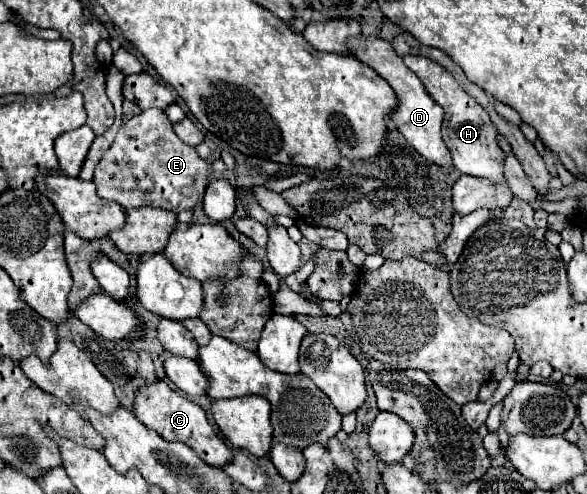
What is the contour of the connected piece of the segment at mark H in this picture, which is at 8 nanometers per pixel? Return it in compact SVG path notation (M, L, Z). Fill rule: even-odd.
M403 56L403 62L407 68L411 68L431 98L443 106L445 110L445 144L453 154L453 164L461 174L467 176L477 176L477 178L487 178L491 184L501 184L505 180L503 176L503 162L505 162L505 152L501 150L497 136L499 130L491 122L487 110L473 100L473 96L467 96L467 92L459 86L459 82L437 62L425 58L425 56Z

